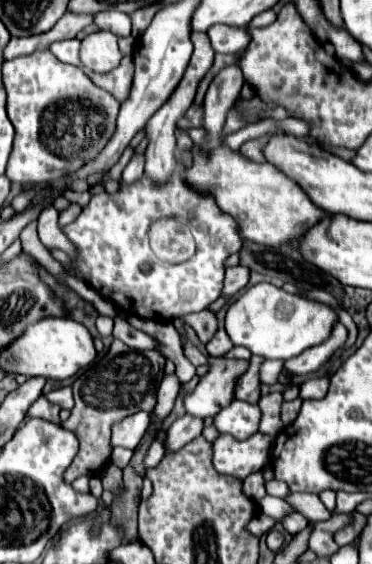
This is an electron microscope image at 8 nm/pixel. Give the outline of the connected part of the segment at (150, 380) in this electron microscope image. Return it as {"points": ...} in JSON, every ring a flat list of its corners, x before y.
{"points":[[114,339,110,351,88,365,80,377,74,381,74,409,70,417,62,423,68,431,72,431,80,441,80,451,64,473,64,481,72,483,80,475,98,475,98,469,110,459,112,443,110,443,110,427,116,421,136,413,136,411,152,411,156,405,158,381,164,375,164,357,160,351,136,351]]}

